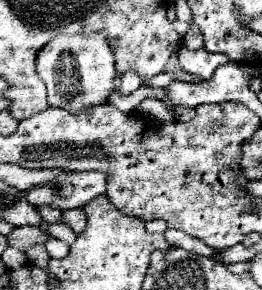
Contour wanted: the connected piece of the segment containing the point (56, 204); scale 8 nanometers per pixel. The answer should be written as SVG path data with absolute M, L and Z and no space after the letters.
M62 172L52 182L26 190L24 198L32 206L50 206L66 212L86 206L104 192L106 180L102 172Z

